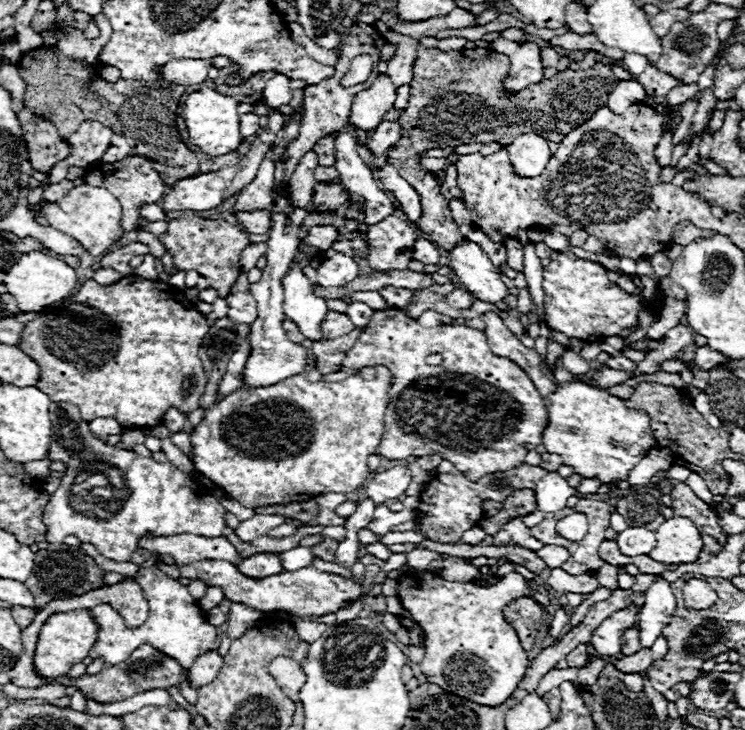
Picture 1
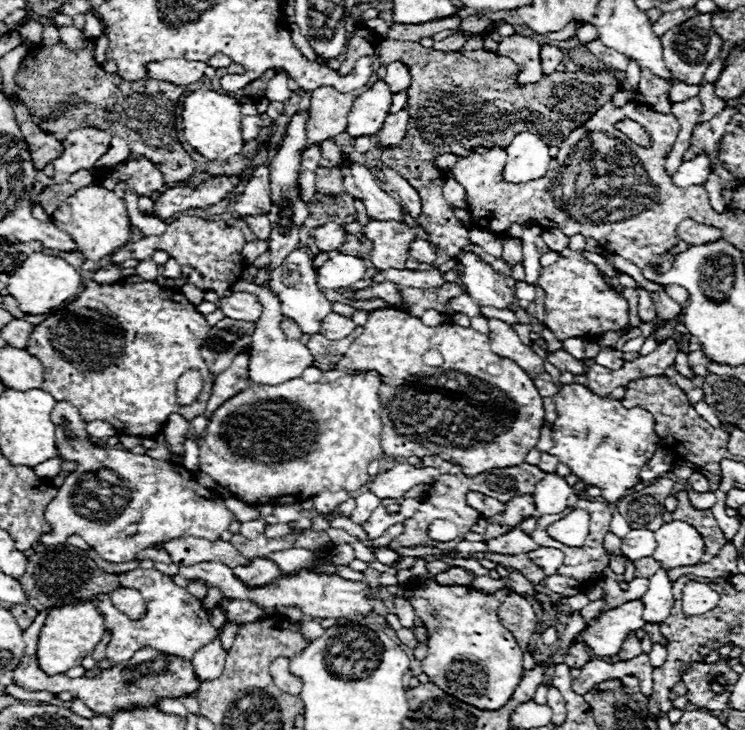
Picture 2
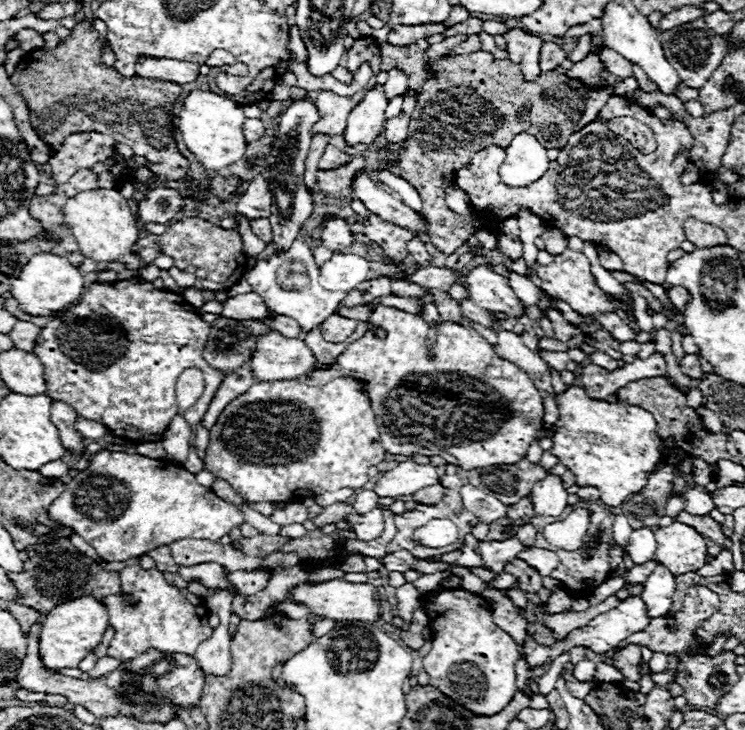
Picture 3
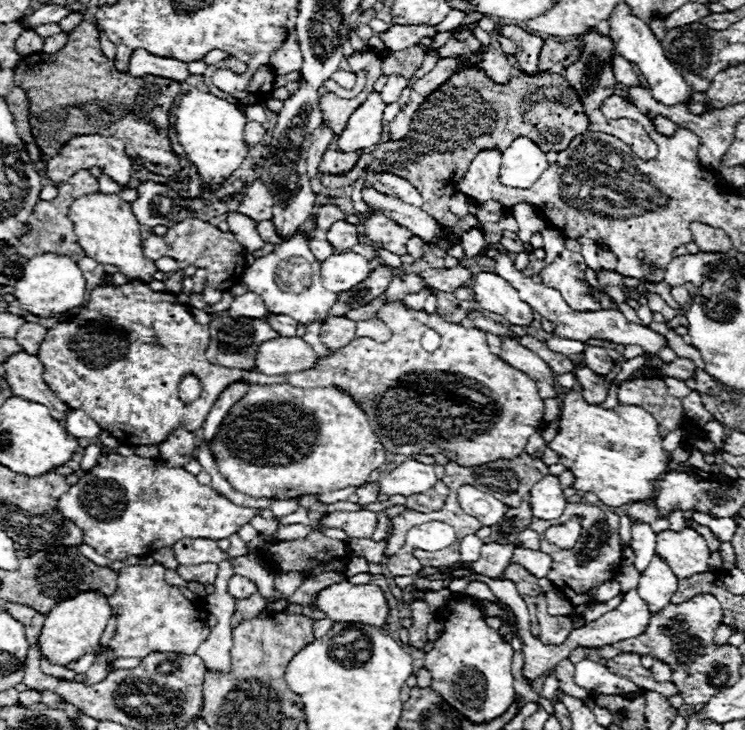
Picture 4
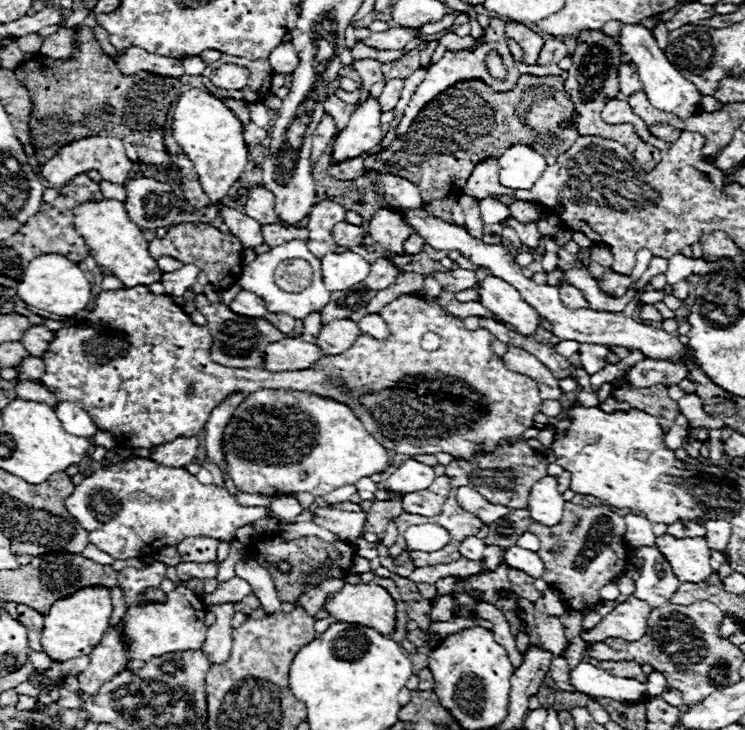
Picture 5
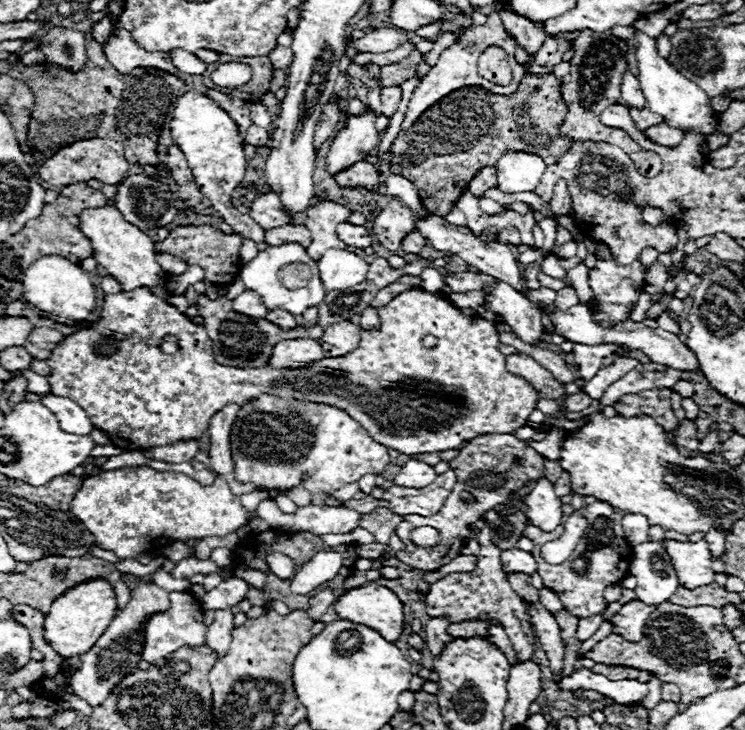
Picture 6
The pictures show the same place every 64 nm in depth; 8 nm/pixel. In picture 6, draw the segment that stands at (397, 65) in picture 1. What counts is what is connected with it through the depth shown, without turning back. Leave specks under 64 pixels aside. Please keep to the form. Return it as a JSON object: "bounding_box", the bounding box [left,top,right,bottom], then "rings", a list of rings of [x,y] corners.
{"bounding_box":[382,86,400,118],"rings":[[[388,86],[382,88],[382,114],[392,118],[392,114],[396,112],[400,102],[400,86]]]}

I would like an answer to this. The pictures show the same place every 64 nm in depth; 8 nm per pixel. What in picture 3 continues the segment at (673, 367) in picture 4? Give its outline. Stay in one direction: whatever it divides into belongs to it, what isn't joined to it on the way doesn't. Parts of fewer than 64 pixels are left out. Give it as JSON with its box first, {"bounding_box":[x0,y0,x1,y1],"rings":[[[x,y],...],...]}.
{"bounding_box":[678,354,702,378],"rings":[[[686,354],[678,364],[680,364],[680,370],[686,376],[690,376],[690,378],[702,376],[702,368],[700,368],[700,362],[698,362],[698,356],[696,354]]]}

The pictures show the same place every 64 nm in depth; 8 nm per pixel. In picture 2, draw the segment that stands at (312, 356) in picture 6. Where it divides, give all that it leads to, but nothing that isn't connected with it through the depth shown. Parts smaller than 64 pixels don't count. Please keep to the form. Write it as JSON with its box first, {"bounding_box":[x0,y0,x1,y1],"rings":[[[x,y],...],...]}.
{"bounding_box":[232,280,314,384],"rings":[[[238,280],[238,284],[234,284],[232,290],[246,290],[250,294],[258,296],[262,300],[262,306],[264,306],[262,320],[256,322],[258,328],[256,328],[256,332],[252,336],[250,364],[248,364],[248,368],[250,368],[250,382],[252,384],[280,384],[280,382],[286,382],[286,380],[302,376],[302,372],[312,366],[314,358],[312,358],[310,350],[300,340],[288,340],[284,336],[284,332],[278,328],[280,320],[284,318],[282,312],[280,312],[278,298],[268,288],[260,288],[260,286],[244,282],[244,280]]]}

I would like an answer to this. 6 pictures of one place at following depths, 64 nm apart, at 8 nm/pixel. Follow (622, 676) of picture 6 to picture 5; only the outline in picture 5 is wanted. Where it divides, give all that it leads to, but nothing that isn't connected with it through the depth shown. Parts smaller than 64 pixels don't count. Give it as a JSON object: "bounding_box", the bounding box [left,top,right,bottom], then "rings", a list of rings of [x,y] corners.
{"bounding_box":[596,662,648,682],"rings":[[[596,662],[596,668],[602,668],[612,676],[624,676],[624,678],[634,678],[634,680],[640,680],[640,682],[648,682],[648,678],[642,674],[642,668],[638,664],[630,664],[630,662]]]}

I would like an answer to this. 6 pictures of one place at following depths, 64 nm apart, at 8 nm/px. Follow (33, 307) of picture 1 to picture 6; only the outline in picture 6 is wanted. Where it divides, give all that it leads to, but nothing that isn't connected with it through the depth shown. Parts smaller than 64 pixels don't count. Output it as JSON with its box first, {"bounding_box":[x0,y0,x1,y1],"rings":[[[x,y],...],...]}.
{"bounding_box":[24,256,96,326],"rings":[[[42,256],[24,272],[24,300],[34,306],[40,316],[54,316],[52,320],[60,324],[74,326],[88,320],[96,312],[96,288],[88,280],[88,274],[62,256]]]}

